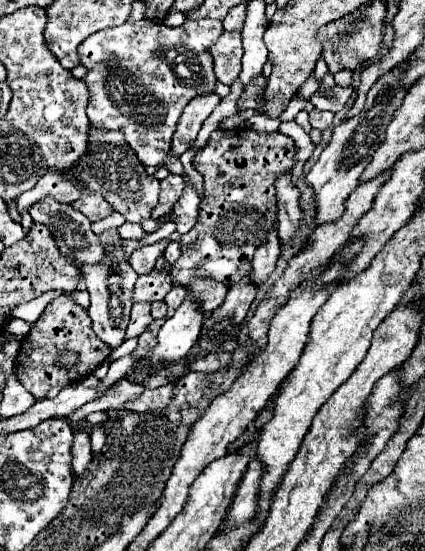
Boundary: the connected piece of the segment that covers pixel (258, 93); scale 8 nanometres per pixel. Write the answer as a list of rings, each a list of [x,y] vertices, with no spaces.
[[[256,76],[248,86],[244,86],[244,92],[238,100],[238,112],[240,110],[258,110],[258,104],[262,100],[262,94],[264,94],[264,88],[266,88],[266,80],[264,76]]]

